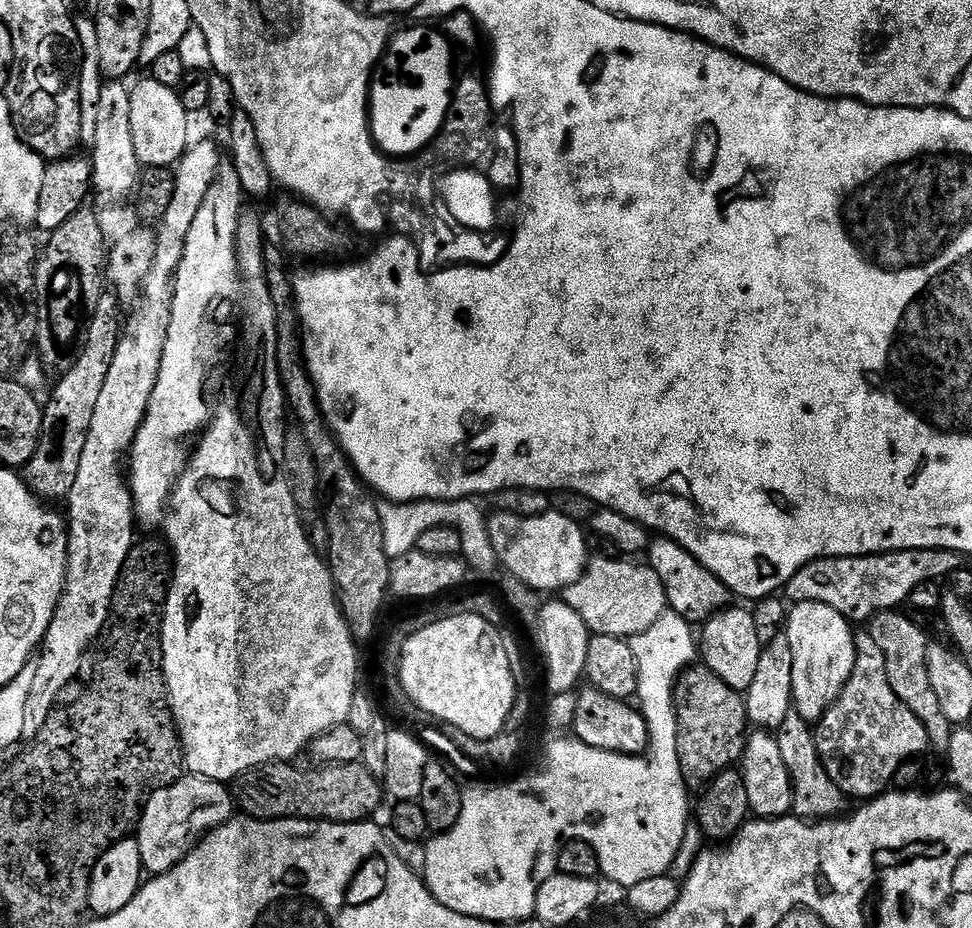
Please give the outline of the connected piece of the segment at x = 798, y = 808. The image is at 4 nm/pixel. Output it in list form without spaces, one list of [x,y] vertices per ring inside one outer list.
[[[789,711],[788,717],[782,722],[780,728],[775,729],[774,735],[778,746],[782,750],[782,758],[792,772],[792,798],[791,815],[797,818],[836,818],[845,811],[846,797],[840,787],[833,780],[824,775],[820,762],[820,755],[816,749],[816,737],[813,729],[796,713]]]

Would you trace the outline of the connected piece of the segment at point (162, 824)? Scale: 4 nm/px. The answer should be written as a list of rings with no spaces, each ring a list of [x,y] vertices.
[[[188,774],[159,792],[151,793],[138,821],[138,839],[145,873],[169,872],[175,864],[186,859],[208,833],[228,823],[233,816],[234,801],[229,785],[205,776]]]

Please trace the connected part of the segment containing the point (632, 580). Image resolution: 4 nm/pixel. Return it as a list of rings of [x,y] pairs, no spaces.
[[[624,558],[593,559],[584,569],[582,578],[578,578],[578,582],[574,582],[564,589],[562,599],[568,603],[569,610],[567,611],[575,614],[579,623],[584,628],[588,627],[589,633],[597,636],[618,636],[621,638],[637,636],[650,630],[650,626],[654,626],[654,622],[658,622],[658,618],[662,618],[662,614],[669,611],[666,592],[658,574],[654,574],[654,570],[648,567],[647,563],[629,562]]]

